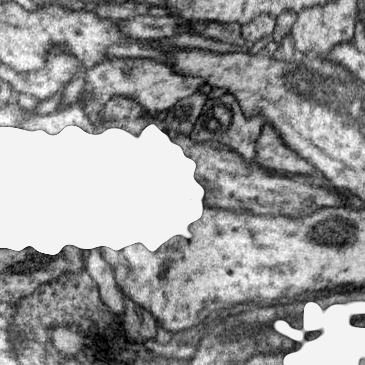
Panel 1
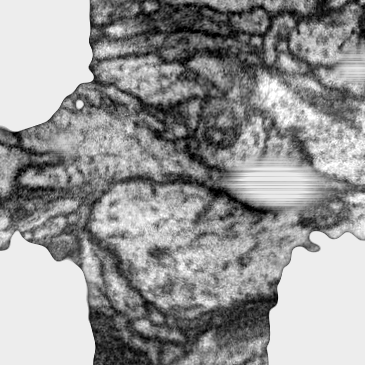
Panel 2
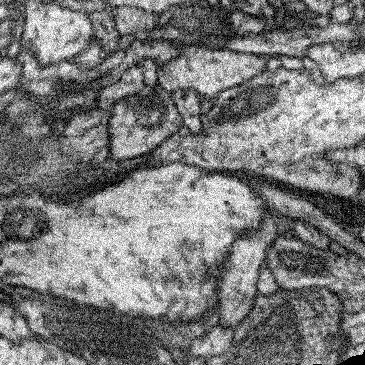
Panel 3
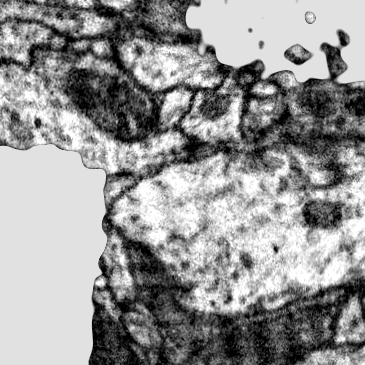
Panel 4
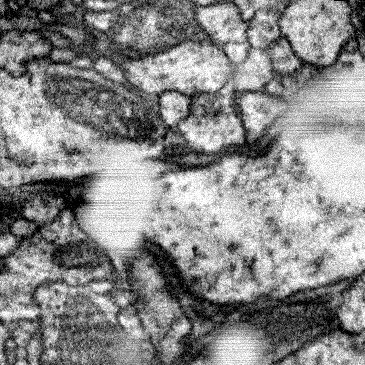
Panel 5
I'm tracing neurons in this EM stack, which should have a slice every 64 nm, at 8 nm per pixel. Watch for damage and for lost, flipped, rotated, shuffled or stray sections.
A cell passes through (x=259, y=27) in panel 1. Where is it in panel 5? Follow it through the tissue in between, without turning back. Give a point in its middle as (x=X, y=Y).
(x=223, y=22)

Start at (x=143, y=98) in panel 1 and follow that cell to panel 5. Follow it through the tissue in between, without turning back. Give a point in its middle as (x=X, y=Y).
(x=192, y=68)

